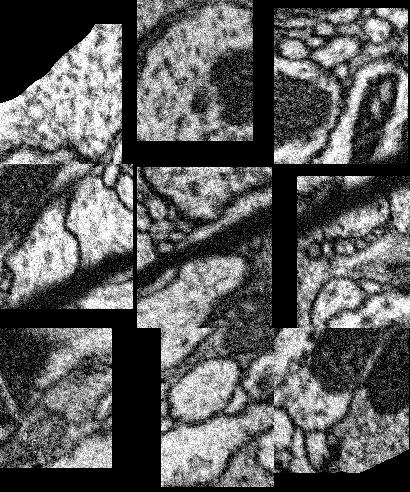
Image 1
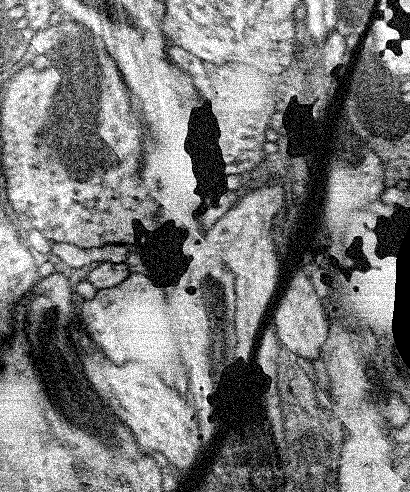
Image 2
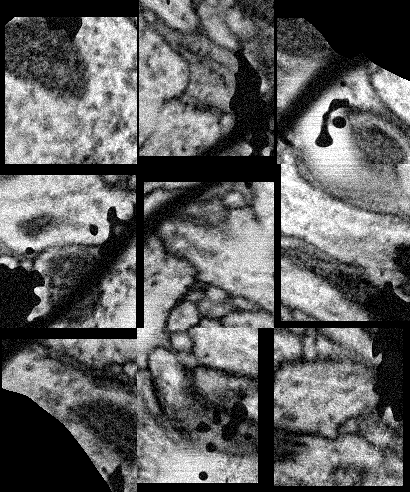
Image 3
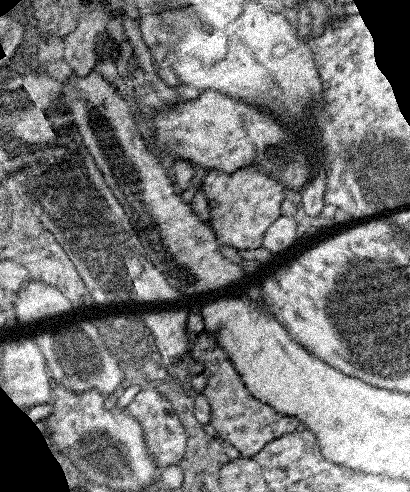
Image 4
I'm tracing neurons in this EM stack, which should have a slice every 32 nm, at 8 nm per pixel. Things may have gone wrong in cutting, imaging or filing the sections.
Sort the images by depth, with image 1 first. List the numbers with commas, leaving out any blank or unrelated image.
1, 2, 3, 4

